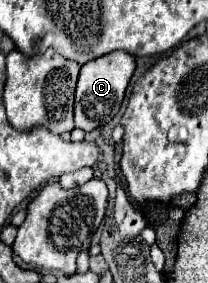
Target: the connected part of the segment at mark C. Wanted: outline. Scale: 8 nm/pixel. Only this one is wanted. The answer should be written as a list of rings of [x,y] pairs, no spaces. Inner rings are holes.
[[[112,52],[108,56],[96,58],[92,62],[86,62],[80,68],[80,78],[76,86],[76,100],[74,100],[74,126],[82,128],[84,132],[92,132],[94,128],[100,128],[108,124],[114,114],[118,112],[126,86],[134,74],[134,58],[128,52]]]

